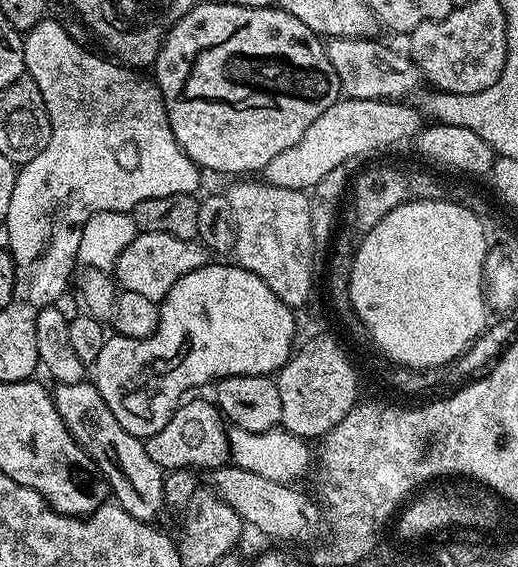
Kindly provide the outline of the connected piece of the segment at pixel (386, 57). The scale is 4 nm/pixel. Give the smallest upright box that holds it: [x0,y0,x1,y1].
[326,38,421,100]

